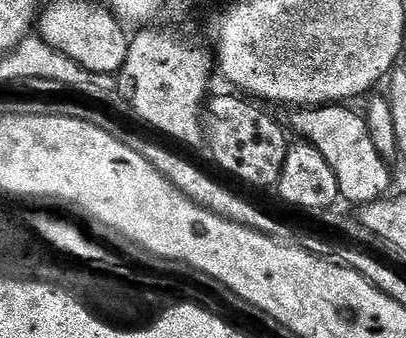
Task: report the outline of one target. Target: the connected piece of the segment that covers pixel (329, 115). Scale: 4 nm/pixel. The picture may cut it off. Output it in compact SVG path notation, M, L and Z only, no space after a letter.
M341 104L314 106L294 111L288 127L298 132L304 143L310 144L327 160L338 179L340 195L356 206L364 206L382 199L390 191L390 165L382 158L372 142L366 124L366 117L359 111L352 112L352 107Z

